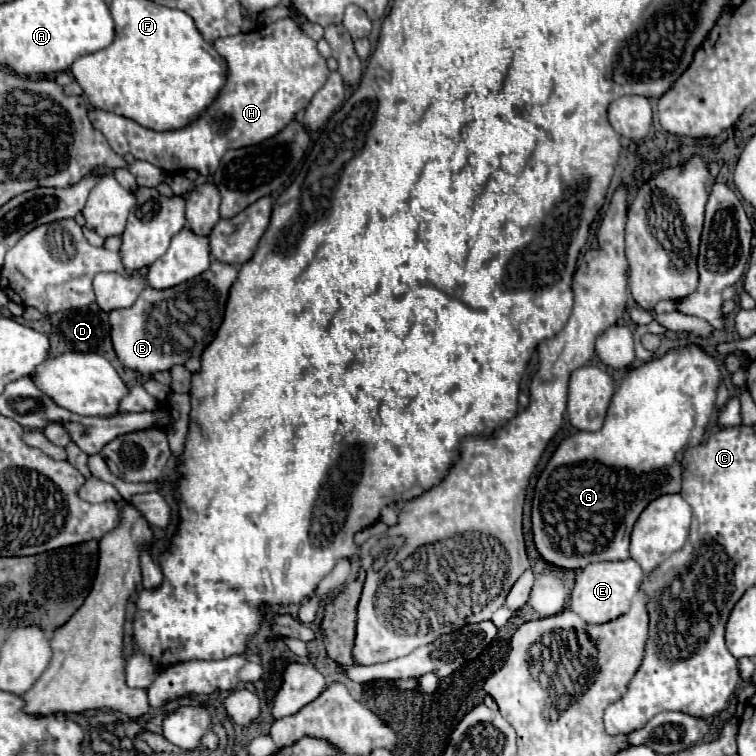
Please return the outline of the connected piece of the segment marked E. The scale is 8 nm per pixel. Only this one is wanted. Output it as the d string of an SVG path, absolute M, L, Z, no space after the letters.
M632 558L622 562L594 562L576 572L576 586L570 598L570 610L574 610L588 624L606 624L626 614L634 594L642 584L644 572Z

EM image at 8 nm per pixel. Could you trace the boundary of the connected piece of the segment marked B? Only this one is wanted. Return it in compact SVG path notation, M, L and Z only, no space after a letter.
M214 258L210 268L200 276L166 290L148 286L130 308L112 310L110 338L124 368L142 376L152 376L176 364L186 364L188 358L200 358L222 324L228 292L236 276L238 268L234 264L224 264Z

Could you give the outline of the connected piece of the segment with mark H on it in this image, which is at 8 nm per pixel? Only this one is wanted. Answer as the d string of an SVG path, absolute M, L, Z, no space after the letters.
M292 18L276 20L254 32L218 38L214 48L228 60L230 74L214 104L190 126L170 132L152 132L114 112L90 110L92 124L106 136L118 156L130 152L134 158L156 164L168 174L180 174L192 168L204 176L212 176L226 150L260 144L288 126L308 106L330 74L326 58L316 50L316 42L304 34Z

